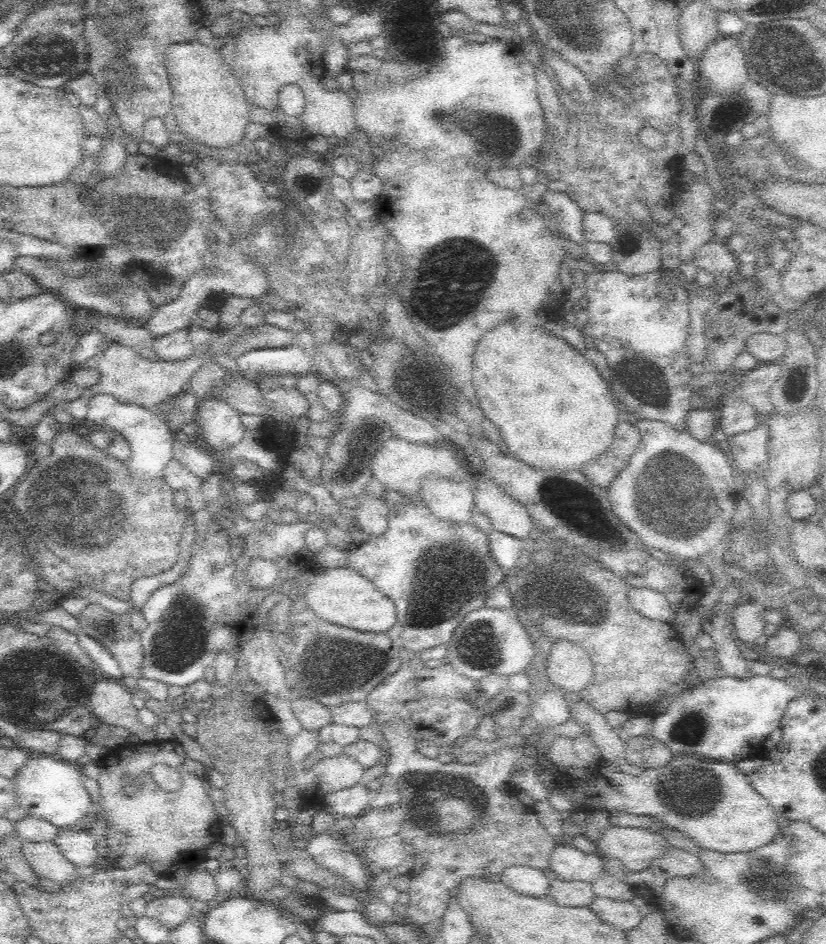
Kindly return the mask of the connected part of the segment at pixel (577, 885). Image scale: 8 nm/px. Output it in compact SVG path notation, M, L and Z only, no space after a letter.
M558 878L549 881L549 895L556 904L572 907L589 907L595 897L591 882Z

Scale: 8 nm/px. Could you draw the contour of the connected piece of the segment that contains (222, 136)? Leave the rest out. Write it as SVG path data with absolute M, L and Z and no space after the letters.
M197 38L192 42L174 44L168 48L166 70L173 92L171 114L190 141L224 149L234 149L243 141L244 129L250 122L249 111L253 107L246 100L239 80L232 74L230 64L224 62L216 48L202 44Z

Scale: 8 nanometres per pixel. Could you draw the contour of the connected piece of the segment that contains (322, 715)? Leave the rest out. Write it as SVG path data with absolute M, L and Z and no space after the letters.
M293 696L293 711L304 730L319 732L333 723L331 708L312 696Z

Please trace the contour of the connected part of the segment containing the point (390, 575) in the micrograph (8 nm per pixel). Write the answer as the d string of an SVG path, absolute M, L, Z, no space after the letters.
M404 498L402 502L397 500L397 504L390 504L388 526L384 534L368 538L354 550L348 551L346 566L370 578L374 586L396 604L397 620L404 626L396 641L401 649L409 650L420 657L423 649L448 644L454 629L462 622L466 613L485 606L487 592L506 578L506 568L490 556L488 536L470 522L450 524L444 520L436 520L420 498Z

